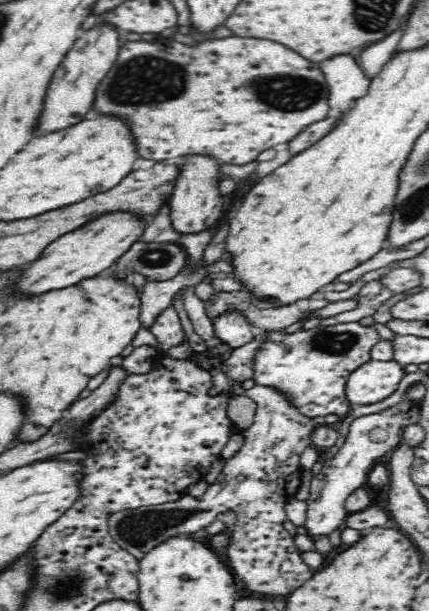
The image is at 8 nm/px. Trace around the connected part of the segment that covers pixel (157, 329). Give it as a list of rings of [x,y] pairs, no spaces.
[[[173,306],[156,314],[150,326],[151,332],[159,339],[157,351],[167,351],[170,346],[179,344],[185,335],[179,314]]]

